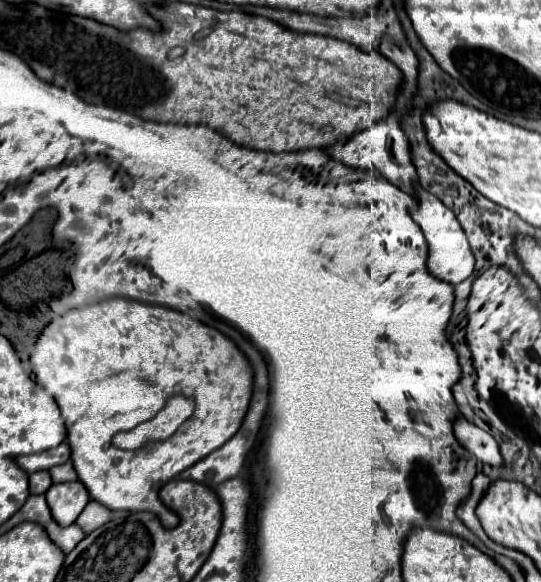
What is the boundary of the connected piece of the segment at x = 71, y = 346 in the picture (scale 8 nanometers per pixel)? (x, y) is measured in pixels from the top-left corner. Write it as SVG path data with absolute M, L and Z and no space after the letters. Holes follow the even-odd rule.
M119 297L105 299L89 307L71 309L65 315L55 317L49 325L43 327L29 363L37 375L37 383L55 397L61 409L67 425L71 461L91 499L113 511L123 509L159 513L161 523L169 529L179 523L179 517L163 503L159 503L159 487L163 487L181 471L189 469L193 463L207 457L211 451L225 445L241 427L251 399L251 365L225 335L191 319L187 313ZM175 395L191 397L195 401L193 415L179 427L179 431L175 431L165 441L147 443L135 451L113 445L113 435L131 431L139 423L151 421L167 405L167 399Z

